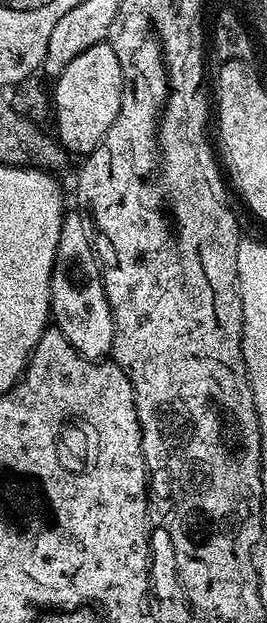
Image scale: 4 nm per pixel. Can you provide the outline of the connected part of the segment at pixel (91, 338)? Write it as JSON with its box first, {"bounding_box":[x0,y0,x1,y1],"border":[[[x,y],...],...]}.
{"bounding_box":[50,214,116,361],"border":[[[69,214],[64,220],[64,227],[60,230],[52,270],[50,315],[54,325],[66,337],[66,341],[70,341],[70,345],[83,359],[100,361],[112,354],[116,326],[112,320],[110,301],[104,292],[102,263],[101,260],[96,260],[96,251],[92,248],[93,232],[90,230],[89,220],[83,214],[80,215]]]}

